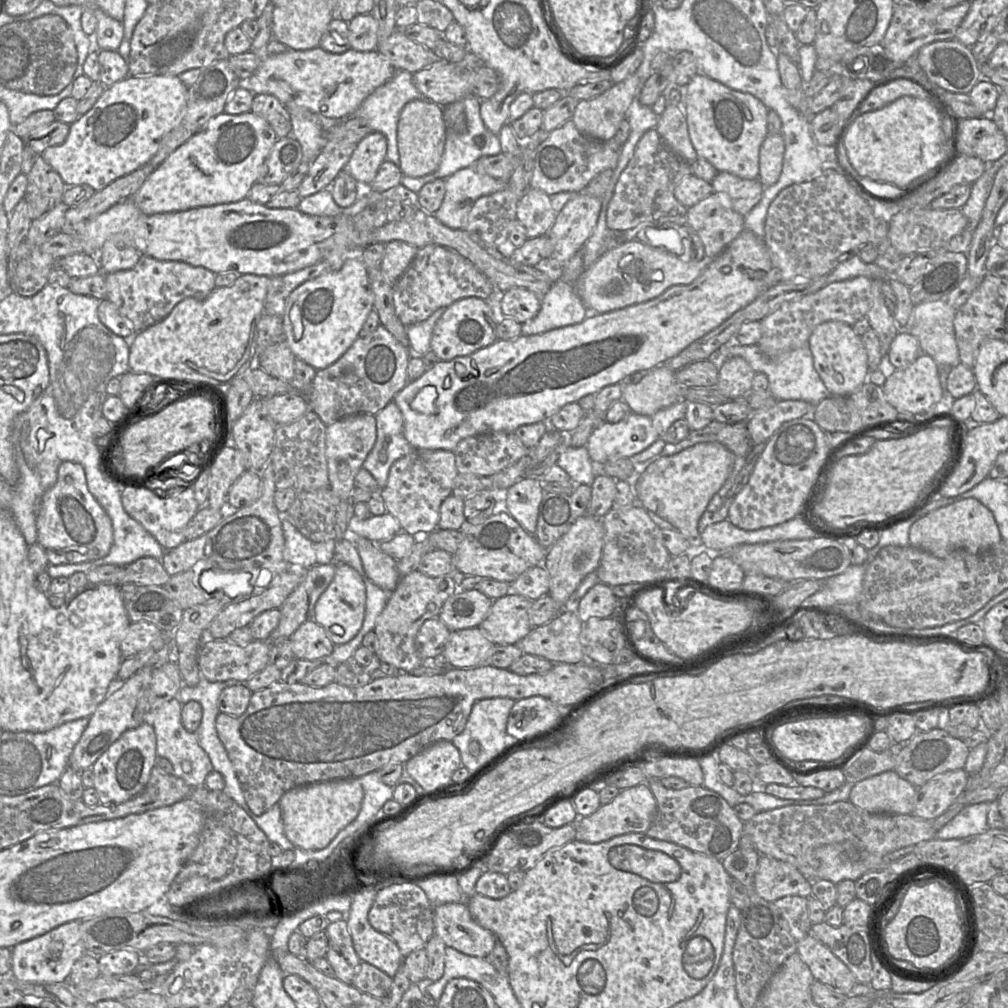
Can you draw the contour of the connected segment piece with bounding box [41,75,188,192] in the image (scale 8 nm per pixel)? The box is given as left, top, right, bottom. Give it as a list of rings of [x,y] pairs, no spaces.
[[[174,75],[131,76],[107,87],[94,106],[70,125],[63,144],[47,148],[41,156],[61,176],[66,187],[89,185],[95,192],[148,164],[163,138],[181,121],[188,87]]]

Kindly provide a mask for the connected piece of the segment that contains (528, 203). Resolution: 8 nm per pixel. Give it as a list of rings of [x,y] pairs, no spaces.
[[[529,189],[516,211],[516,217],[525,227],[528,239],[547,234],[556,216],[551,197],[539,189]]]

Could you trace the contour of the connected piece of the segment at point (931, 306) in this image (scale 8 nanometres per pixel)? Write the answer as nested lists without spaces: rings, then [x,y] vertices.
[[[939,299],[916,304],[912,311],[910,332],[917,338],[921,352],[929,355],[938,367],[942,365],[954,367],[960,363],[953,325],[956,310],[945,300]]]

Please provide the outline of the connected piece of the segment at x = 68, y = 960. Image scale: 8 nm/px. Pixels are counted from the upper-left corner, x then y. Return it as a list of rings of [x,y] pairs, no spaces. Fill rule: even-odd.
[[[70,921],[53,930],[14,946],[11,976],[19,981],[39,984],[66,984],[74,964],[85,953],[82,921]]]

